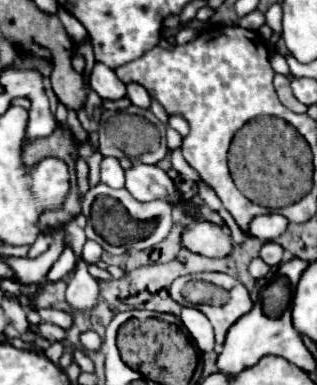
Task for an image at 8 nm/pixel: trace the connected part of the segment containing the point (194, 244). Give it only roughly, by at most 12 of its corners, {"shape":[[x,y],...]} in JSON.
{"shape":[[195,220],[181,234],[187,250],[227,256],[231,238],[221,226]]}

